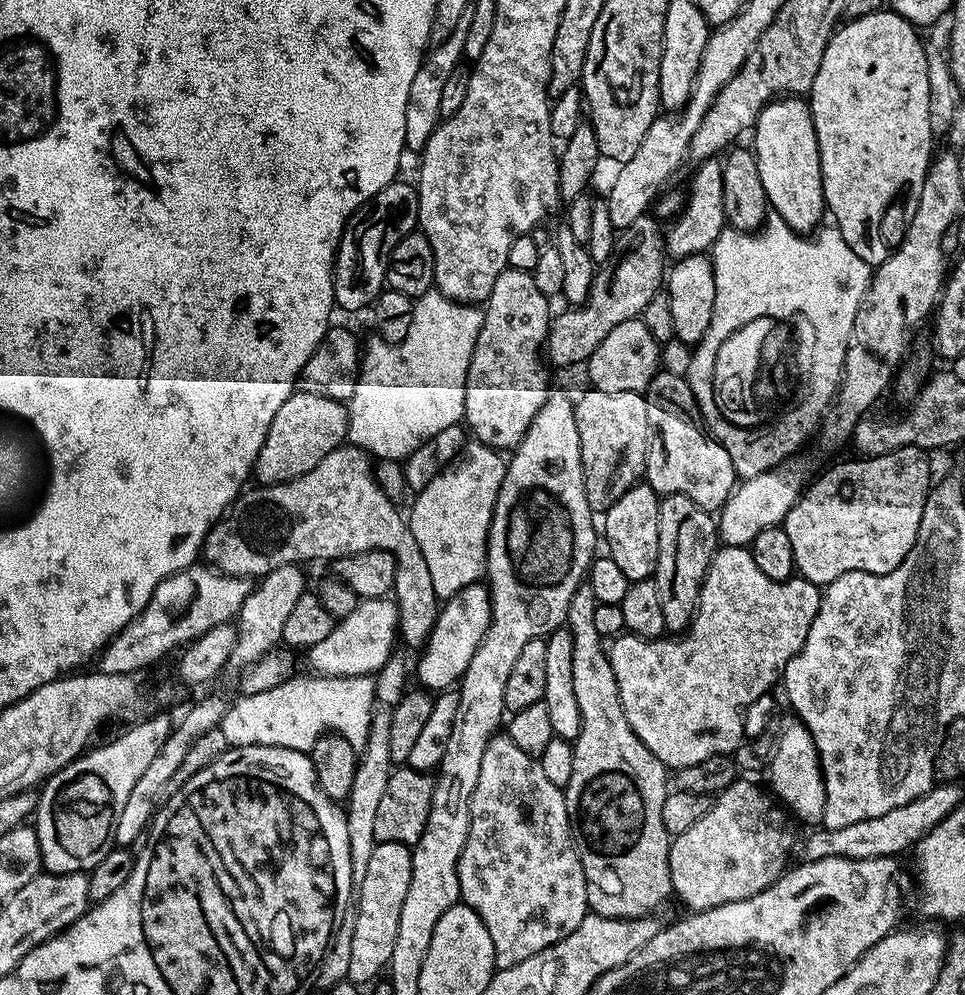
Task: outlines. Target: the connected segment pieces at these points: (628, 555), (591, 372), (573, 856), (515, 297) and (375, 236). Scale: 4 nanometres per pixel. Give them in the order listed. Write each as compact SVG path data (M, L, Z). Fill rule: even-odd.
M635 484L614 506L603 513L604 528L602 524L602 540L608 543L607 555L618 562L622 574L626 574L629 582L633 580L646 580L655 573L658 558L658 506L661 497L647 484Z
M643 319L622 322L622 326L614 326L614 330L610 330L606 338L602 338L602 346L598 346L598 350L594 350L594 354L587 360L589 380L587 383L593 388L610 394L623 392L643 394L648 389L648 383L656 377L661 367L660 352L662 352L661 345L656 343L654 334L650 334Z
M506 734L492 736L490 742L486 742L486 750L482 754L482 770L478 774L478 786L474 786L474 794L470 802L470 830L466 838L466 846L458 858L458 882L460 883L460 900L471 906L482 918L486 930L490 930L490 942L494 942L497 969L509 968L518 962L526 962L526 958L566 938L566 934L578 930L582 918L590 912L586 894L586 878L582 874L582 862L576 853L576 845L572 842L572 827L568 824L564 793L558 786L554 786L554 782L546 779L546 774L542 774L539 759L526 754L526 750L521 750L514 743L514 738Z
M507 267L496 273L494 290L490 290L486 307L483 309L482 330L476 339L474 354L470 358L470 370L464 383L466 394L463 423L471 435L473 432L472 436L476 442L497 450L515 450L522 438L526 438L530 422L534 422L538 410L546 402L550 391L547 372L549 369L542 359L542 349L548 339L548 325L554 319L554 312L548 309L548 304L549 297L544 296L542 290L538 290L531 272Z
M400 183L387 184L376 197L354 213L344 227L332 277L337 309L360 312L364 307L367 309L375 305L376 297L385 291L390 254L401 238L414 231L420 218L415 183Z

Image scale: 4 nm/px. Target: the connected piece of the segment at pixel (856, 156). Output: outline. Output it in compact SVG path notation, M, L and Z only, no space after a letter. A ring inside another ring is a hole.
M881 10L874 14L866 14L857 20L841 23L828 40L826 50L822 54L822 66L818 66L818 74L814 78L810 93L812 121L818 138L820 165L822 166L824 203L830 216L836 219L833 220L834 227L840 231L842 238L846 238L846 246L850 246L850 250L854 250L854 254L858 254L862 262L873 266L886 262L886 258L890 258L897 246L904 241L908 224L914 218L918 210L918 202L922 198L922 186L928 173L928 165L934 159L934 151L932 152L934 137L930 130L930 81L926 79L928 52L916 32L919 31L909 20L903 20L897 12L891 10Z

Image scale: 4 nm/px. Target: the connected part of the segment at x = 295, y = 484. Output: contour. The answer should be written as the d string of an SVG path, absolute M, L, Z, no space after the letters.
M351 446L335 448L314 470L306 470L298 478L285 484L266 484L253 487L253 492L245 491L236 497L236 503L220 517L204 540L202 556L217 572L226 576L259 578L278 570L287 564L303 565L303 560L329 560L335 562L344 556L362 554L370 550L388 552L396 559L396 577L394 578L394 599L400 611L398 636L415 650L423 649L428 641L430 630L438 618L442 604L435 594L429 567L414 534L409 528L409 521L402 515L397 505L382 490L376 481L373 461L367 452Z

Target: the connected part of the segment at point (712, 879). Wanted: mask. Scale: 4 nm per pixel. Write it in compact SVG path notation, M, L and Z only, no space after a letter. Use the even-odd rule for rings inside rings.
M738 778L726 790L722 790L715 799L712 800L712 808L706 814L702 814L702 818L698 818L698 822L694 822L694 826L690 826L690 830L686 830L682 834L678 834L668 845L668 861L670 862L670 878L672 879L672 891L675 899L680 899L685 904L685 909L692 912L704 912L708 908L714 906L722 906L726 902L738 902L742 898L750 898L754 894L758 894L762 890L766 890L773 882L781 876L785 871L786 865L789 863L788 855L792 852L792 847L797 847L798 836L796 840L796 832L792 829L793 821L790 819L789 813L767 791L764 792L756 784L751 784L751 779Z

